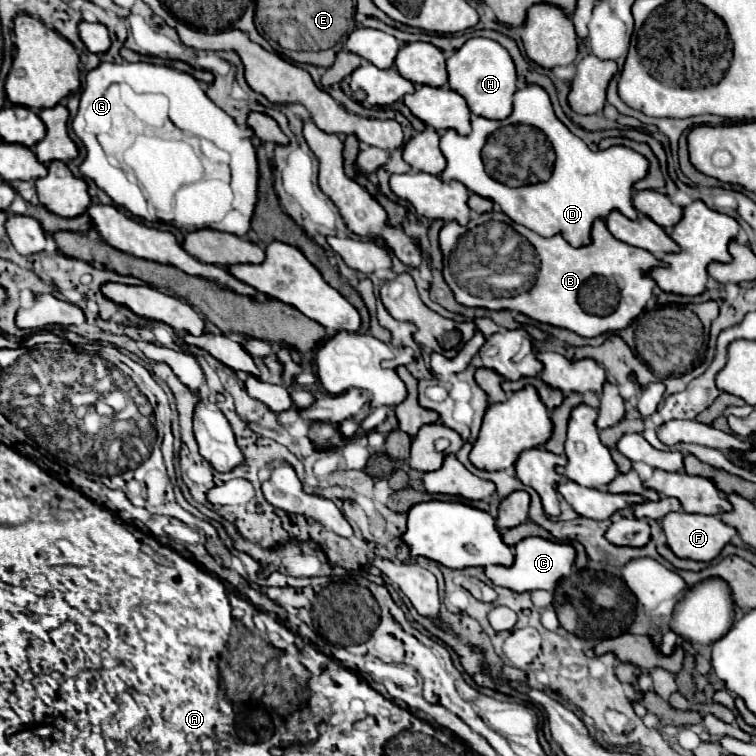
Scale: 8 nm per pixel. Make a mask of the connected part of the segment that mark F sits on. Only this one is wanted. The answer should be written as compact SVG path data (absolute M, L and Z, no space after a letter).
M669 512L663 518L663 530L667 536L669 548L679 556L687 560L699 560L699 562L711 562L719 556L723 546L737 534L733 526L723 524L719 516L705 516L705 514L689 514L689 512Z

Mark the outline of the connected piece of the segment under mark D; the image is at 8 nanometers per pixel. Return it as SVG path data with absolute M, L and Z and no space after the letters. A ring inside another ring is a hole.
M529 84L513 94L513 110L505 121L499 122L499 120L473 116L473 122L471 122L473 132L469 136L459 136L455 130L447 130L441 136L441 152L447 158L447 168L443 170L441 178L445 182L457 180L465 184L471 192L493 200L513 222L537 232L539 236L549 238L549 236L561 234L575 248L587 246L591 242L593 222L597 218L607 216L611 210L621 210L621 214L629 218L637 218L637 210L633 206L633 184L647 176L649 162L645 156L625 146L611 146L607 150L593 152L581 138L577 138L555 116L549 94L537 84ZM507 124L535 126L547 134L555 150L553 174L547 182L511 188L493 180L485 172L481 150L489 134Z

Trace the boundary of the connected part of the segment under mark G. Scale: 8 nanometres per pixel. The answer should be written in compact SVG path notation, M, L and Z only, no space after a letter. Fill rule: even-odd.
M101 62L87 74L87 82L81 92L78 113L71 124L75 134L87 144L87 158L79 170L85 178L91 178L117 206L143 218L143 206L147 202L149 222L171 222L171 196L175 196L181 186L193 184L197 178L219 182L221 186L230 186L231 181L235 196L231 204L233 208L221 222L213 224L213 228L235 236L245 236L249 232L257 202L259 176L255 146L251 144L253 130L237 126L229 114L205 96L199 82L191 74L147 62ZM205 140L215 142L231 154L231 170L230 155L212 143L206 145Z

